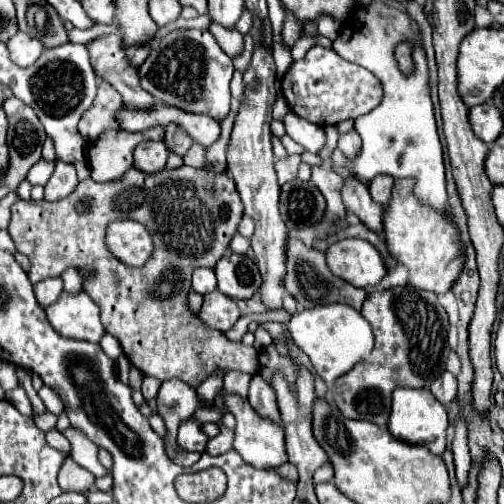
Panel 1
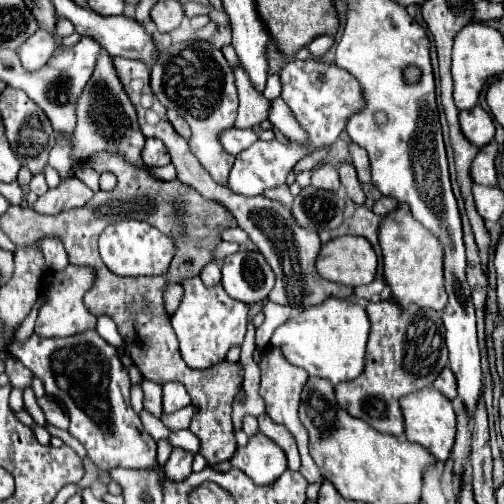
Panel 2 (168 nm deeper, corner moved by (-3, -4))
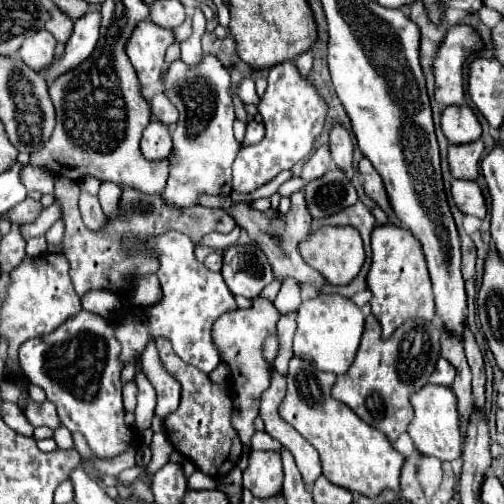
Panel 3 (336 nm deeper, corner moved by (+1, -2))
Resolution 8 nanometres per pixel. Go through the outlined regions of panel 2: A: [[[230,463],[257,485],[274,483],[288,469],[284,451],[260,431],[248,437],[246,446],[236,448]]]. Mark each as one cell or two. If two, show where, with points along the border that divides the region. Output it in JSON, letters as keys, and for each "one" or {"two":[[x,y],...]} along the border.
{"A":"one"}

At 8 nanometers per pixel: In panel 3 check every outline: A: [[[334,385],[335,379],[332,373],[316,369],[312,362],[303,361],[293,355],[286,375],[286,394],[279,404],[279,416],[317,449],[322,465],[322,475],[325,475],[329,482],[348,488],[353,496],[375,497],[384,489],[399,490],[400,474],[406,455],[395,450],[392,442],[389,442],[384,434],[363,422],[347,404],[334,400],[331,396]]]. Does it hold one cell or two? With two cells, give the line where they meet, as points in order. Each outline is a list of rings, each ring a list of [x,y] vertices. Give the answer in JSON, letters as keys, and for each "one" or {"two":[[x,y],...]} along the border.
{"A":"one"}

